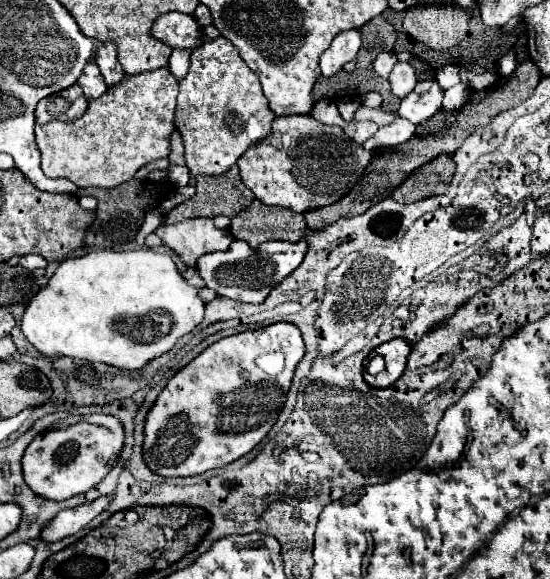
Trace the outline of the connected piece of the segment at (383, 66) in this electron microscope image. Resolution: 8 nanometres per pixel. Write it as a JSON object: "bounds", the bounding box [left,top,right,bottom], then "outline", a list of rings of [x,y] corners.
{"bounds":[373,52,398,78],"outline":[[[381,52],[381,54],[377,56],[377,60],[373,62],[373,66],[375,66],[375,72],[377,72],[379,76],[389,78],[389,72],[393,70],[395,62],[398,62],[398,59],[393,52]]]}

